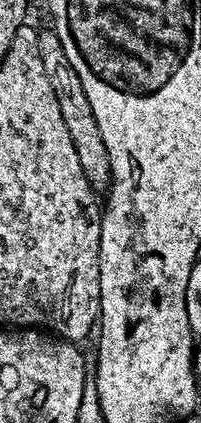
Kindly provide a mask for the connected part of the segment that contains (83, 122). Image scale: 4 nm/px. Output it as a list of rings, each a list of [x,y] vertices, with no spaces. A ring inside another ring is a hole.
[[[55,30],[40,32],[38,52],[42,54],[42,63],[46,75],[50,78],[50,86],[54,86],[54,98],[58,98],[58,110],[62,110],[62,122],[66,122],[66,131],[70,134],[70,142],[74,142],[74,150],[78,154],[78,162],[82,166],[82,174],[86,174],[86,182],[98,194],[107,193],[112,184],[110,174],[110,154],[106,154],[106,142],[102,142],[102,133],[98,131],[98,121],[94,119],[94,109],[86,98],[86,90],[82,90],[82,82],[78,82],[78,74],[74,74],[74,66],[70,66],[70,58],[66,58],[66,50],[62,50],[62,42],[58,42]]]

